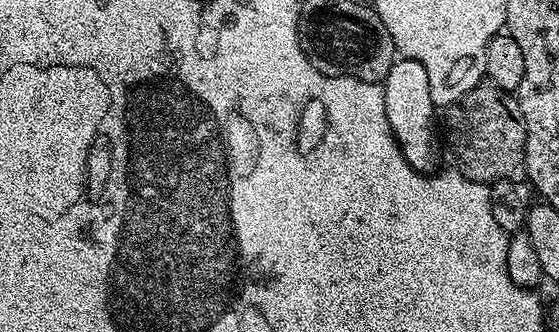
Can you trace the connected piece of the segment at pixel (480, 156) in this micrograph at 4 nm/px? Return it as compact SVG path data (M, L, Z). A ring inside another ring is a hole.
M488 82L475 85L463 98L448 105L443 116L443 140L449 143L449 152L457 159L456 167L462 176L483 185L491 185L496 180L520 181L525 176L525 124L521 121L521 111L514 93L505 92L499 86Z

